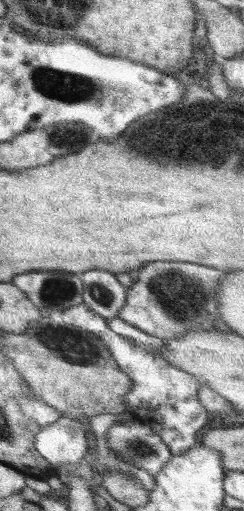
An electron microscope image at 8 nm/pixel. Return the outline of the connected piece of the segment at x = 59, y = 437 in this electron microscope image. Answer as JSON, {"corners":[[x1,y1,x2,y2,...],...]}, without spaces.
{"corners":[[64,415,40,428,34,438,34,449,56,468,62,463,80,463,88,445,81,423]]}

